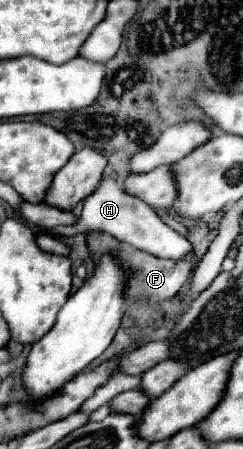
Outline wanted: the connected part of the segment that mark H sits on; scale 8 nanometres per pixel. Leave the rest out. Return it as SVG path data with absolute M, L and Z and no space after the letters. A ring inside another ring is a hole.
M103 179L95 193L91 193L83 201L83 211L81 211L81 221L77 225L81 233L85 231L105 231L113 237L117 237L123 243L129 243L141 251L153 253L155 257L161 259L173 259L173 261L183 261L191 251L193 245L181 237L177 231L173 231L157 213L151 209L147 203L139 201L137 197L131 197L123 193L123 189L113 181L113 179Z

